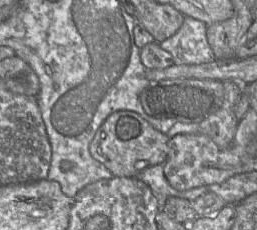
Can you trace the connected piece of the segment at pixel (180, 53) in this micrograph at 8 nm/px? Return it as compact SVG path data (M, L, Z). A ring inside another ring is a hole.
M184 16L179 30L159 45L172 55L176 65L196 65L215 60L207 41L207 25L190 16Z

